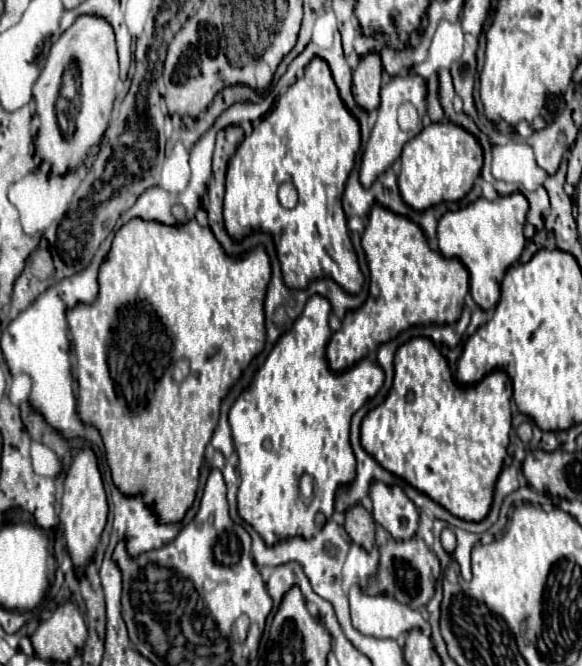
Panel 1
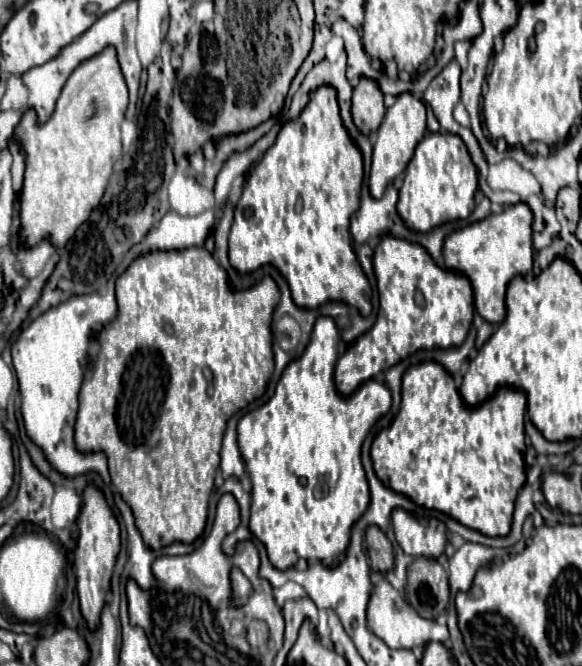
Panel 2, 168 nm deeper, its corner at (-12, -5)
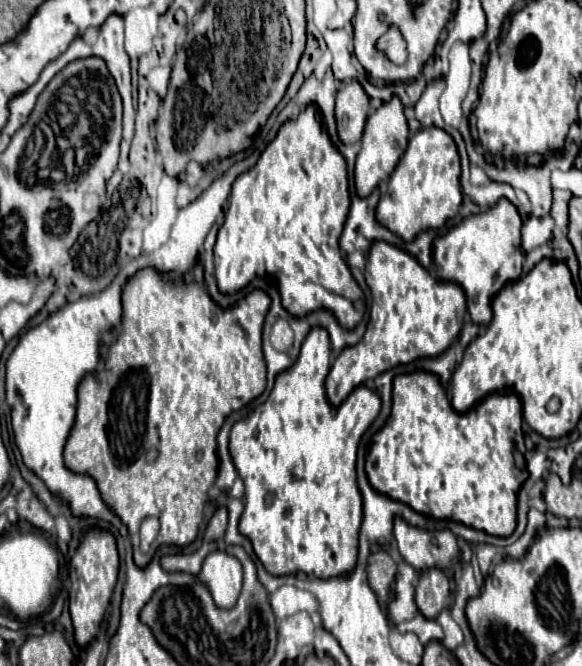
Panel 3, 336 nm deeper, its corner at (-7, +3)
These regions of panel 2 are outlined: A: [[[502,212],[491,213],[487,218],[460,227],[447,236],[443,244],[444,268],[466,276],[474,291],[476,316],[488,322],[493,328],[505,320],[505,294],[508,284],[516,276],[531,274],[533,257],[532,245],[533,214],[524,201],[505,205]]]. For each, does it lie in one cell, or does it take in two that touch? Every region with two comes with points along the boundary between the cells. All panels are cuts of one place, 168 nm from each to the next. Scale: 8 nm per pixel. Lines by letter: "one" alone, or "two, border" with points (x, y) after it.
A: one

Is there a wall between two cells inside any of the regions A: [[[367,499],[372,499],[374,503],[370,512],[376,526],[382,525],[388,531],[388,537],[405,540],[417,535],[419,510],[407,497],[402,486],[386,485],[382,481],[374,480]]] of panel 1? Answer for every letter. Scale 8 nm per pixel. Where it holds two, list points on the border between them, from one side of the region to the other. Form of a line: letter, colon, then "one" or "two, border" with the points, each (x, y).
A: one

